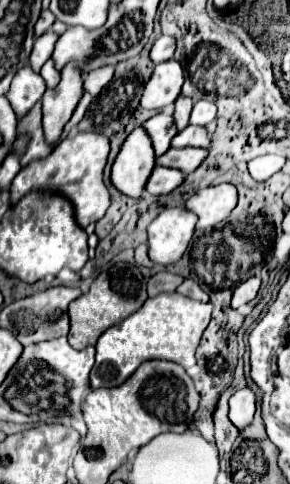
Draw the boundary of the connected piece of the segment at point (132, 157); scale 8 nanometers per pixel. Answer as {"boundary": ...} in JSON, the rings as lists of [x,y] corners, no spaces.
{"boundary":[[[136,128],[122,144],[112,166],[112,184],[130,198],[140,198],[154,170],[156,156],[144,128]]]}

